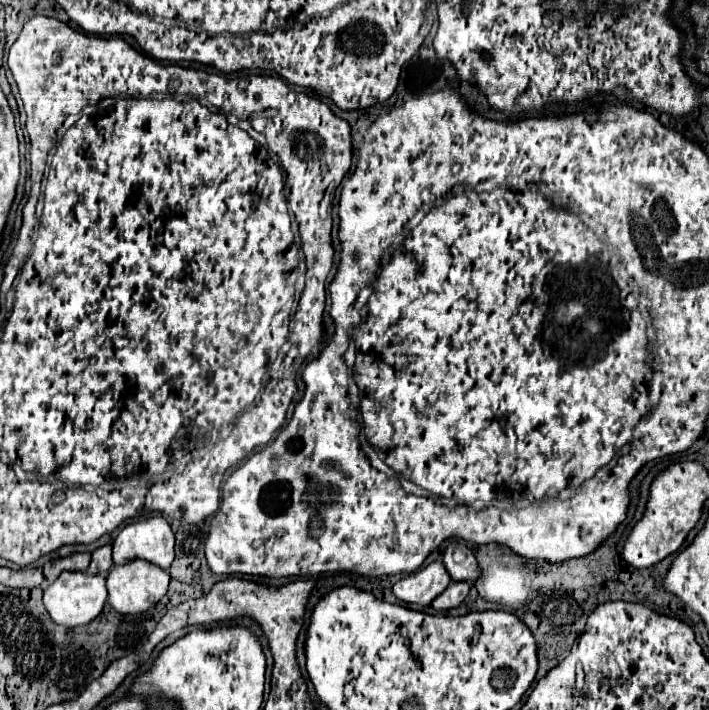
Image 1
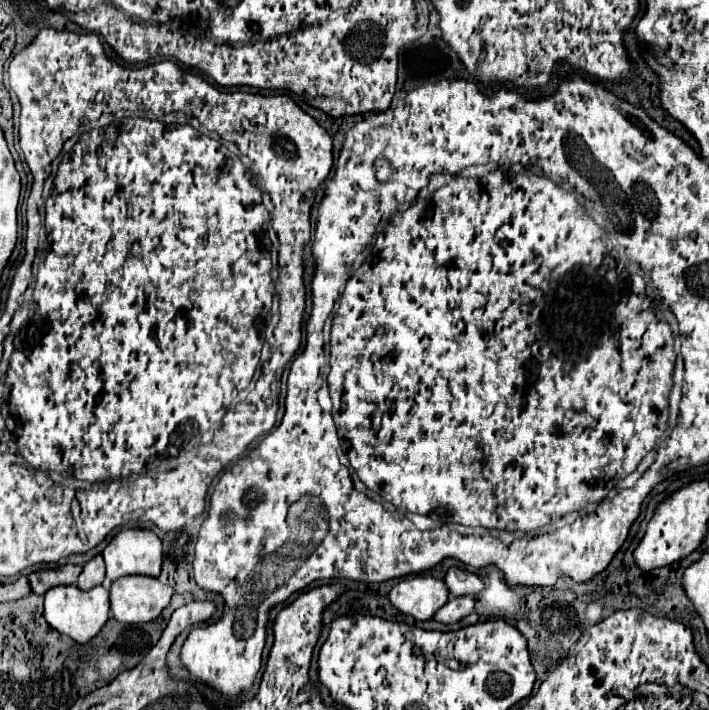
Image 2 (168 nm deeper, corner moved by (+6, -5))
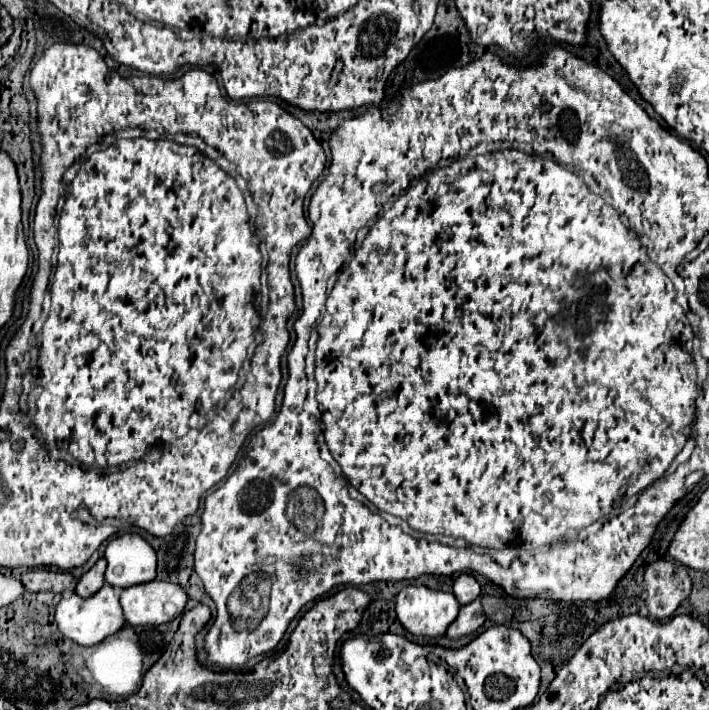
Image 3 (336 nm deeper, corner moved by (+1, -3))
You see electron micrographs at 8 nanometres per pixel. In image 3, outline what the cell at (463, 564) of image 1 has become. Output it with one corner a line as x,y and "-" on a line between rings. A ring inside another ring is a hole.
461,574
457,580
455,580
455,586
453,586
453,594
455,598
459,600
461,606
473,602
479,594
481,594
481,588
477,584
477,580
469,574

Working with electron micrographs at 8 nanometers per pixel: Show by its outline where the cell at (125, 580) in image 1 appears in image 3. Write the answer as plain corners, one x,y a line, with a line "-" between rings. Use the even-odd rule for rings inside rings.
145,582
121,592
121,606
131,626
159,626
185,610
187,592
171,582

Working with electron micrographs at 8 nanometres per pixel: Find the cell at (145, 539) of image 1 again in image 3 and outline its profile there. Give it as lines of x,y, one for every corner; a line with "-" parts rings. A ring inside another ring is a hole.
139,534
113,538
107,544
105,560
105,582
113,588
127,588
155,580
157,554

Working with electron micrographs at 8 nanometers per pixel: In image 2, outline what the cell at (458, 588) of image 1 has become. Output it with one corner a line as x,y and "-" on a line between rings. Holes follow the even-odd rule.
472,596
450,598
446,602
446,606
442,606
442,610
438,610
438,614
434,614
434,620
442,622
442,624
452,624
452,622
458,622
460,618
468,616
472,610
474,610
474,598

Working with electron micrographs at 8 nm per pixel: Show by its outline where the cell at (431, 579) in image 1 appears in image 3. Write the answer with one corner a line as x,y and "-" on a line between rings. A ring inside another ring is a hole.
425,586
403,588
395,602
397,620
413,636
441,638
459,614
459,602
453,594

